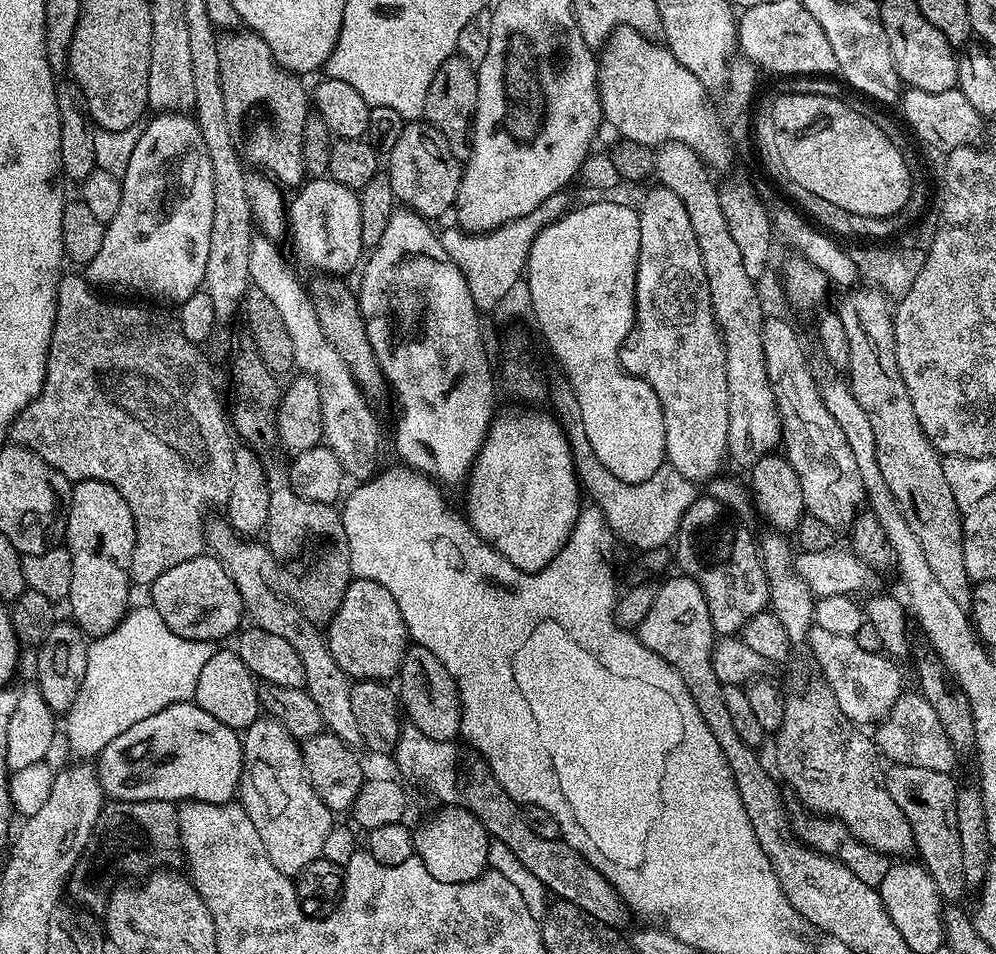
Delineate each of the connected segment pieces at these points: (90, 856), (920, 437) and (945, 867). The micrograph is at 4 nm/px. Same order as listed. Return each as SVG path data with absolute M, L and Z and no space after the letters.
M112 800L105 803L84 852L68 877L67 895L72 895L80 903L77 905L85 909L100 910L107 905L112 889L117 887L119 880L116 879L123 872L129 872L132 875L129 877L136 878L181 863L182 849L176 809L175 803L166 800Z
M856 286L851 290L841 291L840 294L834 315L842 322L842 330L848 343L846 380L852 387L858 405L866 410L866 415L870 418L883 481L890 486L906 522L917 535L931 572L942 582L943 589L954 601L967 609L972 603L974 581L966 574L962 511L956 505L950 485L946 482L941 453L937 452L930 438L926 438L914 414L906 382L902 382L898 358L894 354L894 330L889 301L883 292L868 286Z
M898 764L889 769L886 772L886 783L890 790L890 798L898 802L902 814L906 816L906 822L910 822L915 851L917 853L920 851L919 859L930 874L934 886L940 891L941 897L948 902L960 902L966 892L966 885L962 870L962 845L959 841L958 818L955 817L957 782L951 780L953 777L949 773L926 770L922 766Z

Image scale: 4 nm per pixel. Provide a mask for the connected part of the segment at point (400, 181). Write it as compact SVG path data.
M408 122L396 136L388 156L386 152L386 172L388 184L399 203L411 212L417 212L425 220L435 221L435 216L444 216L453 211L462 161L450 150L446 138L433 124L427 122Z

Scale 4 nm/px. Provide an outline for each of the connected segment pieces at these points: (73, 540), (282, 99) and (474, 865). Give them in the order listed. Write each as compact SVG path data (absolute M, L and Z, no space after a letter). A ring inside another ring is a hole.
M81 480L72 484L72 497L68 500L68 525L64 535L74 566L66 607L72 611L71 619L85 636L105 636L130 612L128 588L136 541L134 514L126 498L122 498L114 486L101 480Z
M251 30L225 32L218 39L218 74L222 82L222 99L226 101L226 126L234 138L236 153L245 165L267 174L285 189L295 189L306 180L302 158L302 130L310 119L310 92L299 75L287 72L274 58L270 46Z
M452 805L438 808L430 818L426 819L413 833L415 855L426 866L430 874L440 882L461 884L472 881L483 873L488 863L488 850L491 839L476 815L464 808Z

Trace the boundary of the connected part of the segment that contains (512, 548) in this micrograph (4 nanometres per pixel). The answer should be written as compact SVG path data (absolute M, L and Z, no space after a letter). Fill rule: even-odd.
M524 412L520 417L497 415L488 427L482 450L466 481L468 523L488 545L497 548L523 572L542 570L564 549L582 507L582 487L577 480L567 435L556 417L545 412Z

